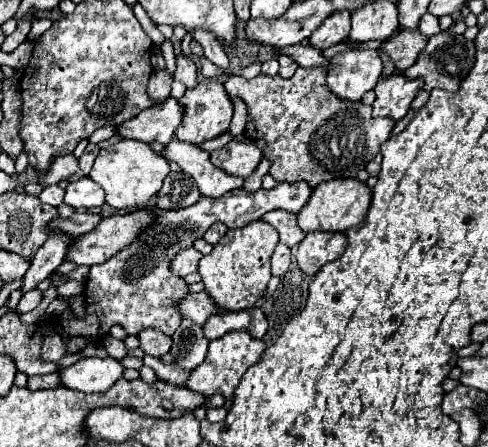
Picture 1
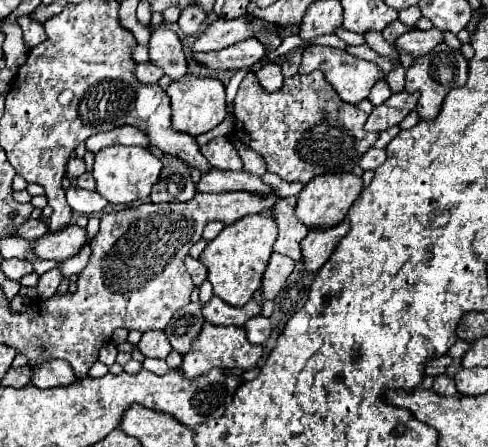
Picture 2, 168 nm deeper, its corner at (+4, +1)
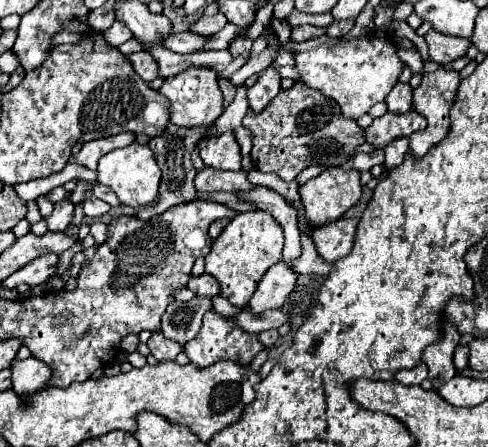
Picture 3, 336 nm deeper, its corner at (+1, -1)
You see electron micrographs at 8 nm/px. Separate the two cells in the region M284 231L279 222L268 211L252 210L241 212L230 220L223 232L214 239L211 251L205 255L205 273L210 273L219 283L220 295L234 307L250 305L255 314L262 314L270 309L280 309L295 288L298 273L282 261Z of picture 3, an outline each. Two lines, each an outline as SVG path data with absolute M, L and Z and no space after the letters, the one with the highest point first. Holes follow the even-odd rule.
M252 210L241 212L230 220L219 237L214 239L211 251L204 257L205 273L210 273L219 283L220 295L224 299L227 299L234 307L242 308L248 305L253 293L257 289L257 284L259 284L266 271L275 265L275 263L282 260L283 248L283 228L280 227L279 222L268 211Z
M282 260L273 265L263 275L253 293L249 305L255 314L262 314L270 309L280 309L295 288L298 273Z

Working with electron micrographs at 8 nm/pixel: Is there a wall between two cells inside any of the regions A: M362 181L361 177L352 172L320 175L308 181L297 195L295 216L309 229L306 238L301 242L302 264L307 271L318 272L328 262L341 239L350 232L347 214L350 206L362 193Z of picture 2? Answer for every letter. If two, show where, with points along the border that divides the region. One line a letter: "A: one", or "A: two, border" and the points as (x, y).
A: two, border (346, 218), (334, 226), (321, 229), (312, 228), (309, 230)

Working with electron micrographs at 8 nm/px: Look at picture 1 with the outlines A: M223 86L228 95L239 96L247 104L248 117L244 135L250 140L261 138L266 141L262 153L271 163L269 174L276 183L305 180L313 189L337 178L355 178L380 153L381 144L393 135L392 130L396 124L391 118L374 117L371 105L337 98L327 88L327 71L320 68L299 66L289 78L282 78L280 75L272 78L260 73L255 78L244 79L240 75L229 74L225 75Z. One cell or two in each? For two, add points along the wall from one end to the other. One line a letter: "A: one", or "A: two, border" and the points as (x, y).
A: one

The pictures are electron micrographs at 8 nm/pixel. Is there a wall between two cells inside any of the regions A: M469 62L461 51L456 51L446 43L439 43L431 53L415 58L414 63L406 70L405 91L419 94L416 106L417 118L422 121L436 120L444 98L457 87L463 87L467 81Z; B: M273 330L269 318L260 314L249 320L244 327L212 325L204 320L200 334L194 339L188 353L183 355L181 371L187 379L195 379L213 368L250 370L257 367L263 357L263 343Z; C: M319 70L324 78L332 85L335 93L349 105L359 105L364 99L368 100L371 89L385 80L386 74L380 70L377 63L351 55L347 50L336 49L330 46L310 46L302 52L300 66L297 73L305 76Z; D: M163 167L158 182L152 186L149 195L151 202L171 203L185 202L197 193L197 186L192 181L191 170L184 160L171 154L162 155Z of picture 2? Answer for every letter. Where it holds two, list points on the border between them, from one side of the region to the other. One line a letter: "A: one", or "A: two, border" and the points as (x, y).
A: one
B: two, border (243, 327), (246, 337), (251, 342), (262, 346)
C: one
D: one

